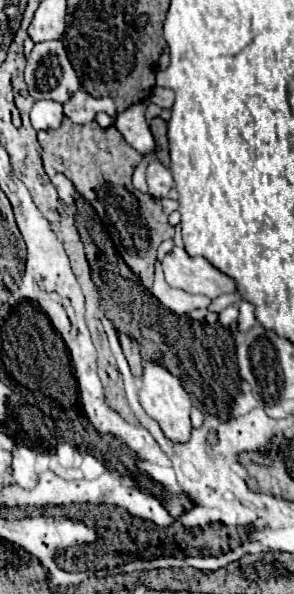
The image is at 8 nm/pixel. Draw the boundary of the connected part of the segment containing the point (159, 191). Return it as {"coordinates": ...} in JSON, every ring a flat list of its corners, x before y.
{"coordinates":[[151,161,147,167,147,185,149,185,149,193,155,199,163,199,173,187,173,177,169,169,163,167,159,161]]}

